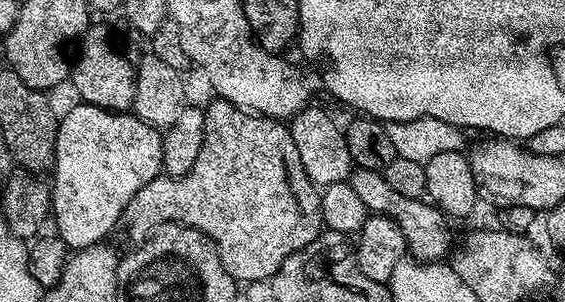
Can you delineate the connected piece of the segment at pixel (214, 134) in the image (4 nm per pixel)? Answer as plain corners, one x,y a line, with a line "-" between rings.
214,99
204,112
204,143
196,167
183,177
159,175
153,177
128,203
124,214
124,225
130,228
134,243
141,243
156,229
171,223
187,225
200,230
213,241
224,263
224,271
239,283
263,281
276,271
289,257
296,255
308,243
312,243
323,232
319,186
308,179
300,151
292,139
289,128
273,117
259,117
257,113
246,113
232,103

